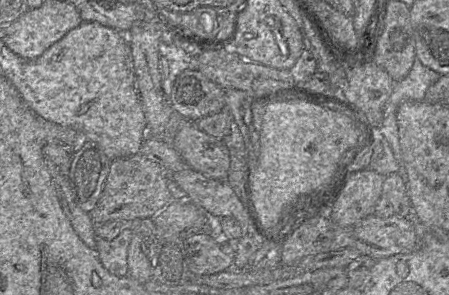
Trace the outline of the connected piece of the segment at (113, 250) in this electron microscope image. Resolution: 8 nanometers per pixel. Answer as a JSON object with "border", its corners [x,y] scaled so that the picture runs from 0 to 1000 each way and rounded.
{"border":[[[285,766],[252,814],[214,803],[216,871],[227,902],[254,936],[285,932],[283,858],[294,803],[296,783]]]}

